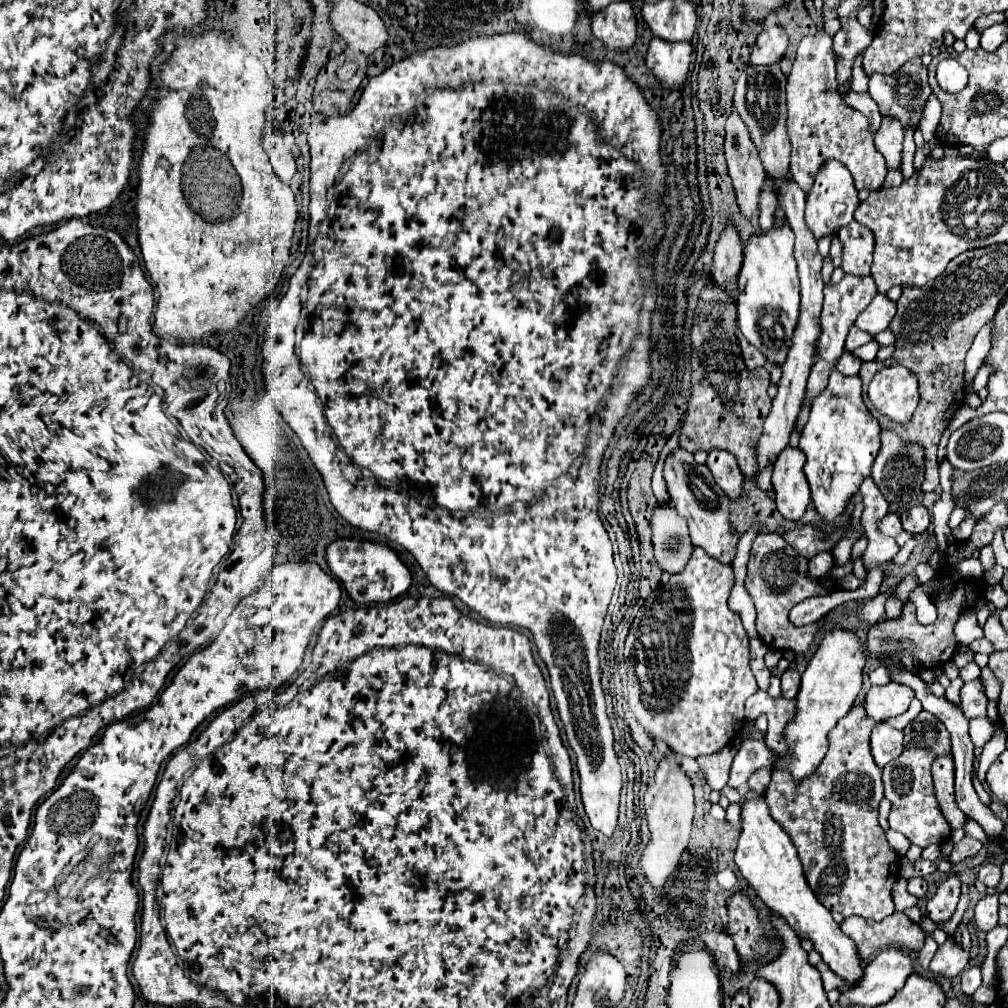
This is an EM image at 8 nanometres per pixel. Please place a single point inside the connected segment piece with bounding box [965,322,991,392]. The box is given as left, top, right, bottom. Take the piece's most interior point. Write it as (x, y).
(982, 343)

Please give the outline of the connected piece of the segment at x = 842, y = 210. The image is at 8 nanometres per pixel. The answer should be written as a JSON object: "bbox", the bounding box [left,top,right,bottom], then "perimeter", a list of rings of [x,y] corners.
{"bbox":[805,160,861,238],"perimeter":[[[837,160],[823,162],[821,170],[817,172],[817,178],[807,194],[805,222],[807,222],[809,230],[815,234],[815,238],[835,234],[841,226],[847,226],[855,220],[853,216],[855,216],[859,202],[861,200],[857,196],[857,188],[853,186],[853,176],[849,174],[849,170],[845,170],[845,166],[841,166],[841,162],[837,162]]]}

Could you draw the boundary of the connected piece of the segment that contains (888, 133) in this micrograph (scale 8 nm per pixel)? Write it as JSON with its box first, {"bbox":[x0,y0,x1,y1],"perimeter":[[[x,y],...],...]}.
{"bbox":[875,118,903,168],"perimeter":[[[883,118],[875,146],[885,156],[887,168],[897,168],[901,164],[901,144],[903,144],[903,130],[901,126],[897,126],[897,118]]]}

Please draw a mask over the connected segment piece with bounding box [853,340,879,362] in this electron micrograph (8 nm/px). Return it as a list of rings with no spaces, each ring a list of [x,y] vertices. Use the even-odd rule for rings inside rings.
[[[871,340],[871,342],[867,342],[865,346],[859,346],[853,354],[855,356],[859,356],[861,360],[873,360],[875,358],[875,354],[877,354],[877,350],[879,350],[879,342],[877,340]]]

